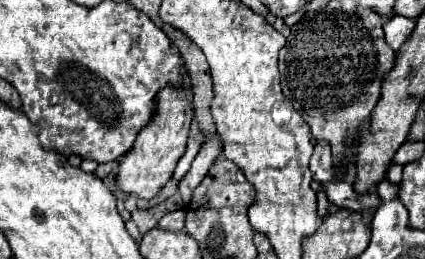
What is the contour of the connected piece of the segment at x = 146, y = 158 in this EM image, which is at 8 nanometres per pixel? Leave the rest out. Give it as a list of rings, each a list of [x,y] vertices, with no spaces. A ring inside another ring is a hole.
[[[189,85],[161,87],[159,95],[155,97],[155,115],[151,117],[151,123],[147,123],[147,127],[143,127],[143,131],[139,131],[131,151],[119,163],[117,185],[123,191],[137,195],[137,197],[151,199],[171,179],[179,157],[185,153],[189,125],[193,119],[193,105],[191,105],[189,91],[191,91]]]

